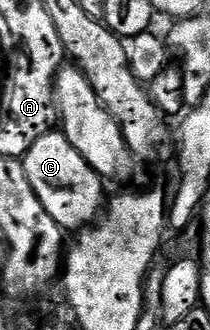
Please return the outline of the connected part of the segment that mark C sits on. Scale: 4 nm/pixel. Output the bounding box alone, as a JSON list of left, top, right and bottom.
[21,129,104,232]

